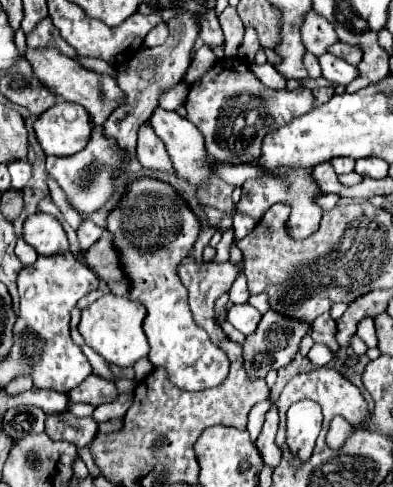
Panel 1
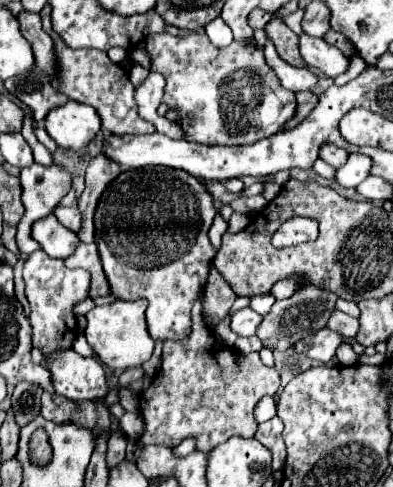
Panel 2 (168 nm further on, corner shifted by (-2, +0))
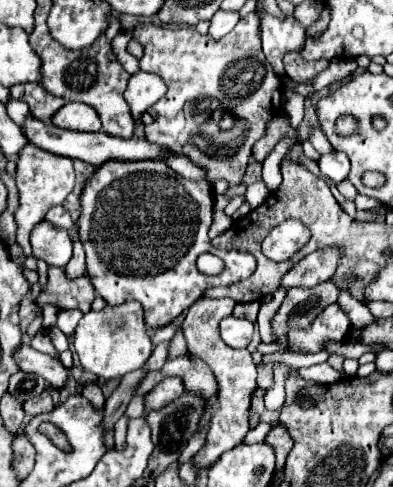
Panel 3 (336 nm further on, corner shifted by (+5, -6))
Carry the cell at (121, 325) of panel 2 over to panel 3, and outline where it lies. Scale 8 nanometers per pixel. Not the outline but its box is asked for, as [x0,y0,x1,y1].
[74,302,152,380]

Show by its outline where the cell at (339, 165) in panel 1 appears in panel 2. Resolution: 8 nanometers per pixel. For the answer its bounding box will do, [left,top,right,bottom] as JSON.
[319,146,349,168]

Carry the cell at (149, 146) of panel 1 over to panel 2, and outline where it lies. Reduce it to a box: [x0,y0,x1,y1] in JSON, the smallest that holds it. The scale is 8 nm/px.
[41,4,155,134]

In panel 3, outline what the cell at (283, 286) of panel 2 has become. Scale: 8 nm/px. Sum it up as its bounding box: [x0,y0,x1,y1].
[282,246,342,288]

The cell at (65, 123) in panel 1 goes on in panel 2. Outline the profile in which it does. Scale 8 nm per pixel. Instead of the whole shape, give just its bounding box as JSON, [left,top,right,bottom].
[45,100,101,150]

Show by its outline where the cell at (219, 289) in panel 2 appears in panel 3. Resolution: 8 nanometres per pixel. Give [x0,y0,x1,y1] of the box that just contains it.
[182,298,256,468]

